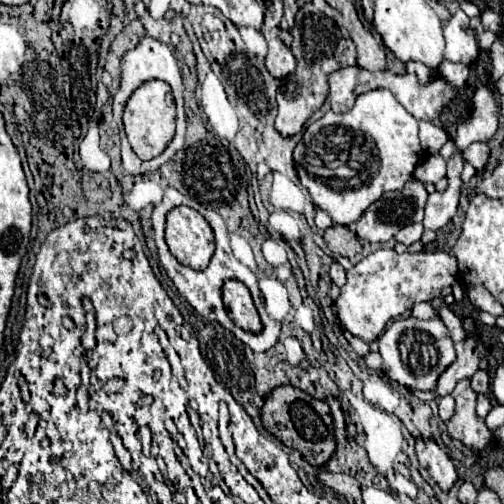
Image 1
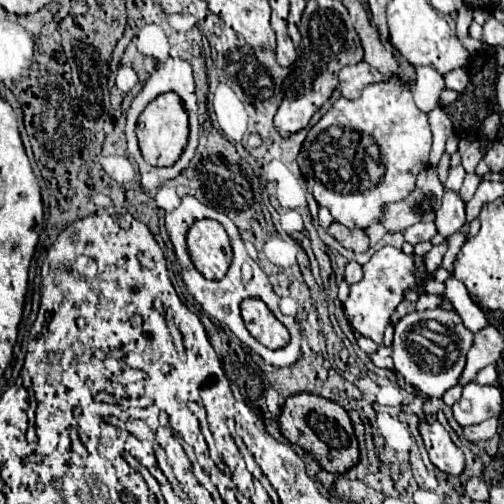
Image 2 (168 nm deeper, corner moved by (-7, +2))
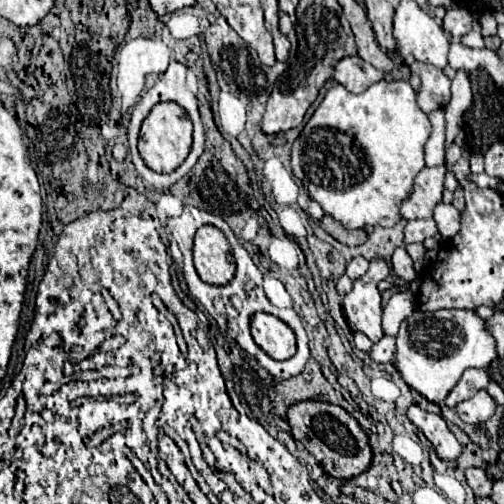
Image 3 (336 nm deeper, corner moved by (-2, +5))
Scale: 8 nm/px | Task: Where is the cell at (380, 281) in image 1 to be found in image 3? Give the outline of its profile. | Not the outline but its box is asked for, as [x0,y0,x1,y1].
[342,256,390,342]

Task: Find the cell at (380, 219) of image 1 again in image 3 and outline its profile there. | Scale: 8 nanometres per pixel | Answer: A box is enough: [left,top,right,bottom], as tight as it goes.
[400,166,444,220]

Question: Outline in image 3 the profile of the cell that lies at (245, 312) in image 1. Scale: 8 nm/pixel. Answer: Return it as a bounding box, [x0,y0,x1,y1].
[250,312,296,360]

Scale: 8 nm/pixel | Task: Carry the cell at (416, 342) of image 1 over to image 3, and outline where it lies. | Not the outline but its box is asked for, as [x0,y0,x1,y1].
[394,310,496,402]

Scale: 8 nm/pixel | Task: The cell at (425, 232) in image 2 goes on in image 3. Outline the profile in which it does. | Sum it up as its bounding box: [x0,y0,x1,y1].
[404,218,438,244]

